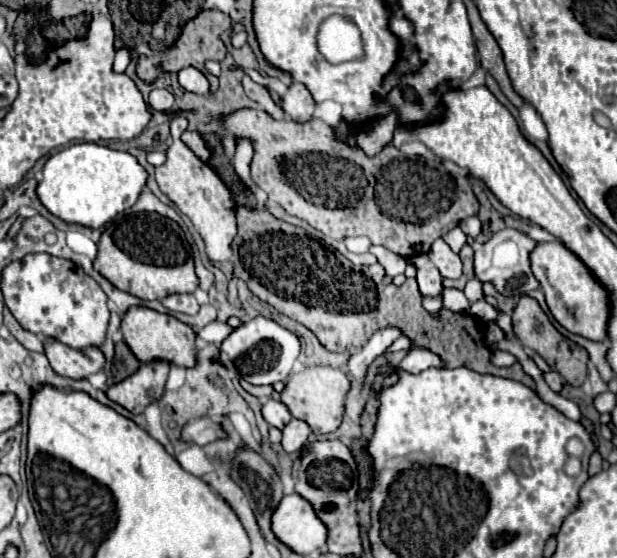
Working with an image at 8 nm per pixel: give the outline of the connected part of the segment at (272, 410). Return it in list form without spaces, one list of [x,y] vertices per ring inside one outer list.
[[[270,399],[264,407],[262,407],[262,417],[270,427],[276,429],[284,429],[284,425],[288,425],[288,421],[292,419],[290,411],[286,409],[284,403],[280,403],[278,399]]]

